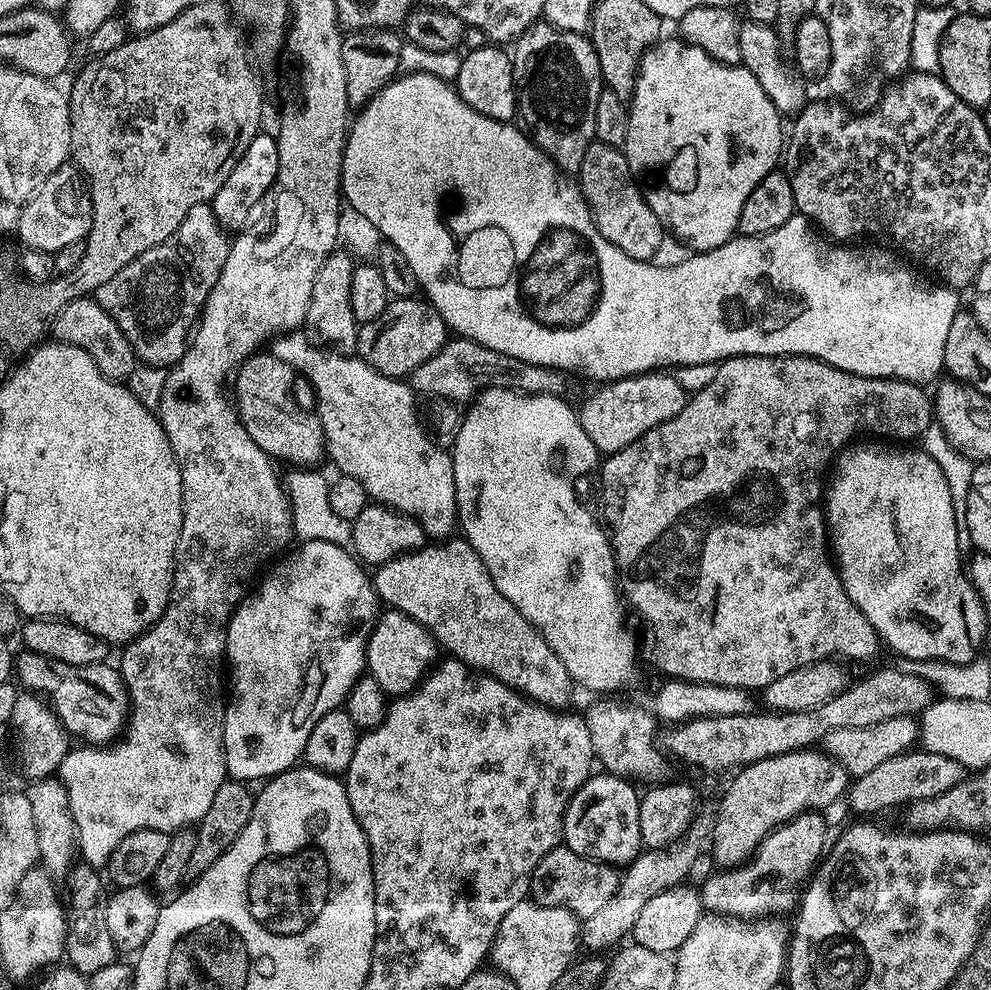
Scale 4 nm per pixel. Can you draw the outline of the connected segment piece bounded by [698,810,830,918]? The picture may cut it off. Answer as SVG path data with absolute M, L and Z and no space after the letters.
M820 810L799 812L794 819L780 824L761 840L756 851L743 863L714 871L698 888L705 909L741 918L760 918L777 913L774 911L788 902L787 894L780 891L787 884L796 883L800 877L807 877L829 847L830 836L828 840L828 824L824 821L824 816L825 813Z

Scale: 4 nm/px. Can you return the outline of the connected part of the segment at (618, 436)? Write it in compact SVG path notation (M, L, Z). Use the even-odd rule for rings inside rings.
M664 370L641 372L624 380L613 380L597 387L596 394L580 406L578 415L582 430L594 442L597 453L621 452L630 442L641 440L647 432L662 422L670 422L686 406L689 393L685 392L675 375Z

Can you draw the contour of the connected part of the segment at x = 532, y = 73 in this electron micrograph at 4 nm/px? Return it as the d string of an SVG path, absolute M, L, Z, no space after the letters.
M537 22L514 41L510 55L516 83L516 110L523 131L561 173L579 173L586 150L596 140L594 113L598 94L605 91L591 39L579 32L562 32L550 23Z

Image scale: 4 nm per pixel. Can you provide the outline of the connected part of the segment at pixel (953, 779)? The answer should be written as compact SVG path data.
M909 750L882 762L869 773L855 777L846 793L846 801L858 814L876 814L902 804L909 805L938 797L963 779L961 765L945 755L925 750Z

